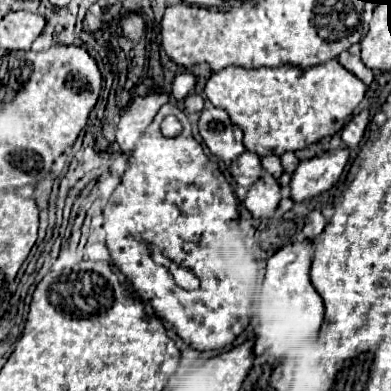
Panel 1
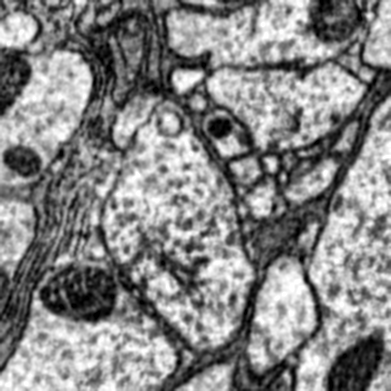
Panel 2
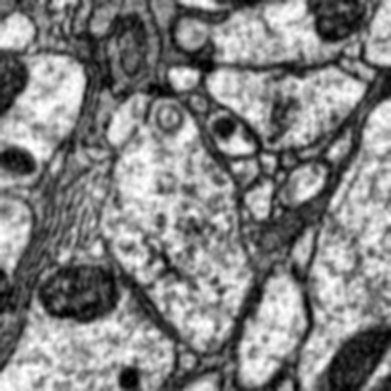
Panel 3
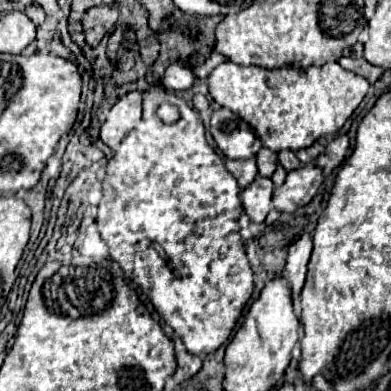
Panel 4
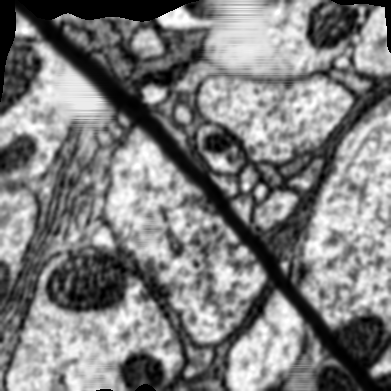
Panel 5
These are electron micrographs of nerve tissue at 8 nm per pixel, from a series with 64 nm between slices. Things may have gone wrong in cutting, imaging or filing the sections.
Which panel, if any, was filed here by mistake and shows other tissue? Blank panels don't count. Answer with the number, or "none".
none

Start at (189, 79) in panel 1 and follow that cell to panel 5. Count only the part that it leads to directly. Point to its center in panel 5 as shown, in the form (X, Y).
(152, 94)

